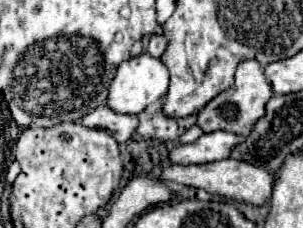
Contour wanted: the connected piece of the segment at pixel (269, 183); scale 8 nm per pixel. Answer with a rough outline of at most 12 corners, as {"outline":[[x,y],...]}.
{"outline":[[235,158],[165,162],[157,178],[263,206],[273,174]]}

